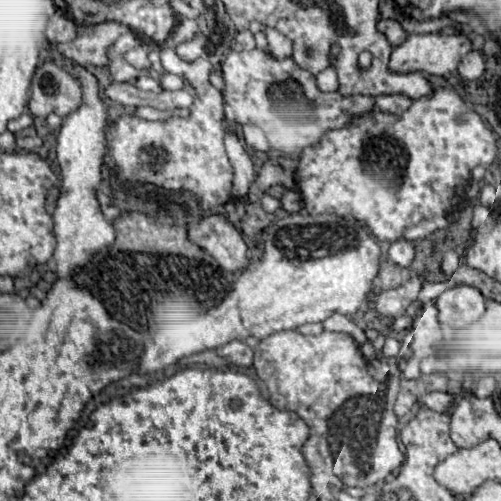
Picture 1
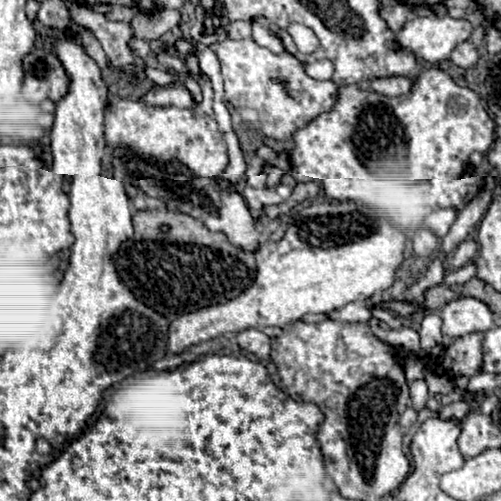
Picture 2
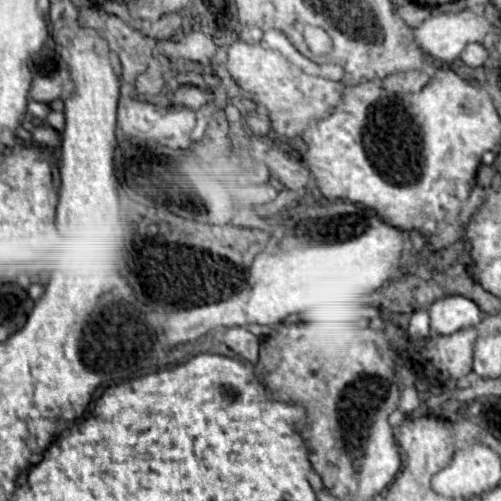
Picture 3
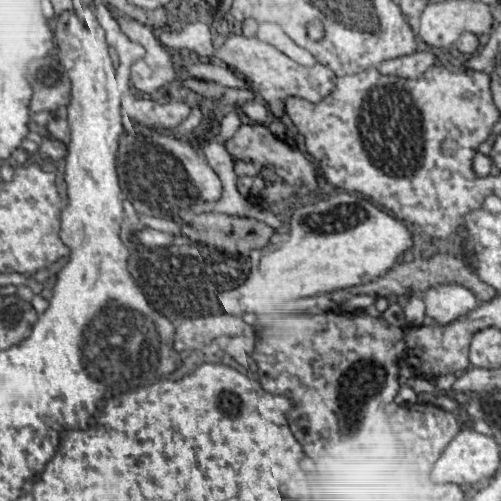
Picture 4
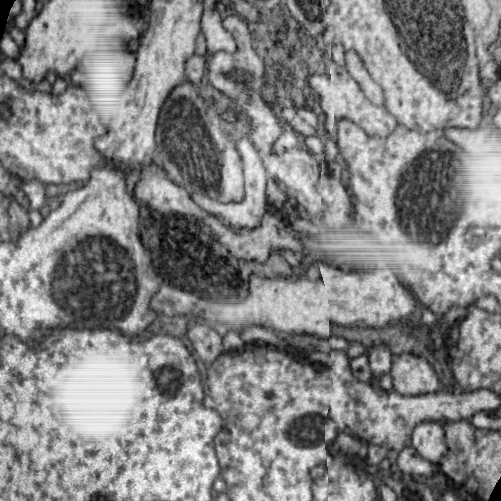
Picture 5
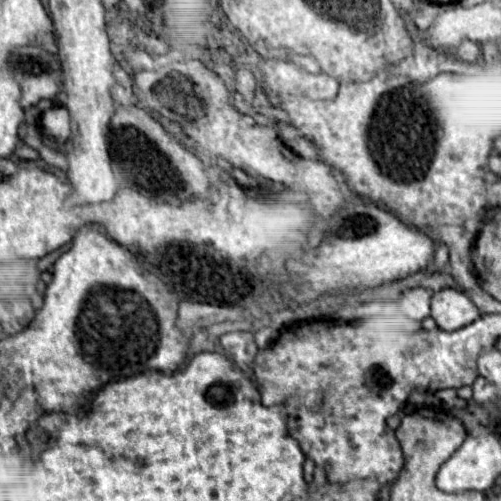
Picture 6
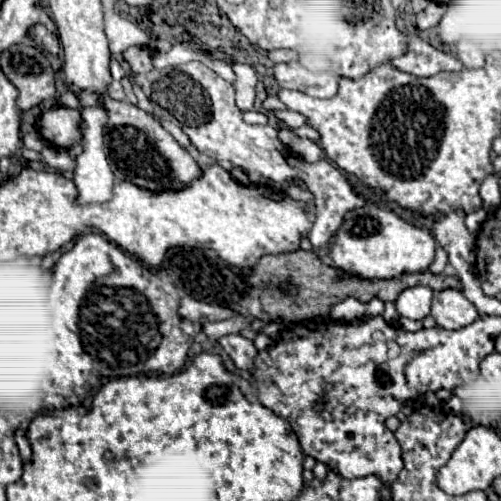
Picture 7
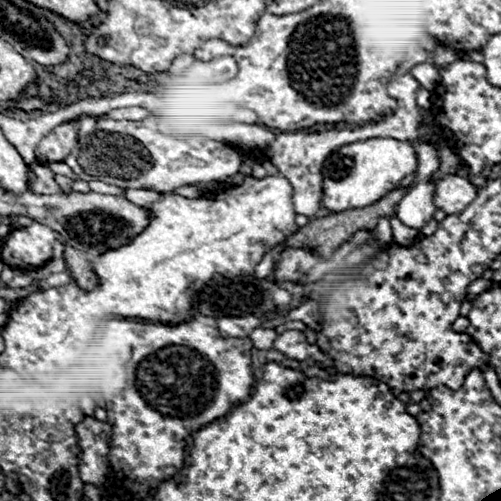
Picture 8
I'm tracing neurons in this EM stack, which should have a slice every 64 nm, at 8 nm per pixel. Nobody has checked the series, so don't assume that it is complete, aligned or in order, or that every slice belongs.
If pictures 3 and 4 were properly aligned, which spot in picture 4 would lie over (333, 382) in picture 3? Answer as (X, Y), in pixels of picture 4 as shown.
(329, 372)

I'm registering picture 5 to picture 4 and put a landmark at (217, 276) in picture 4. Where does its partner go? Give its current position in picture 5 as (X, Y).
(210, 280)

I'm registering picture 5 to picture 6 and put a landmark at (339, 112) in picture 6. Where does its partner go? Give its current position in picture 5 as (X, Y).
(386, 149)

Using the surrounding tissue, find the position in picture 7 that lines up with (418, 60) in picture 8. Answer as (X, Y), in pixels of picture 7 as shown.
(493, 176)

